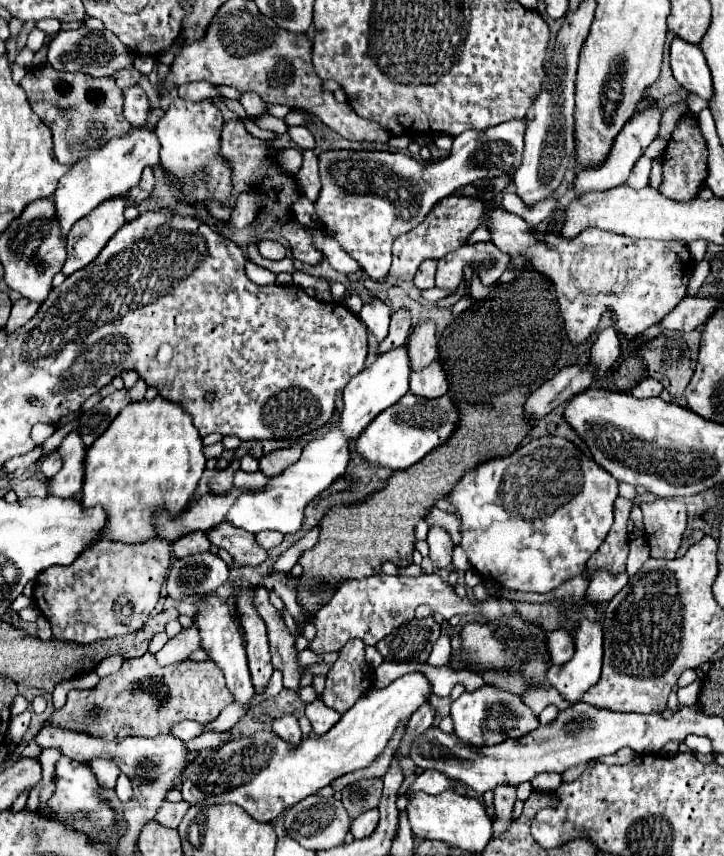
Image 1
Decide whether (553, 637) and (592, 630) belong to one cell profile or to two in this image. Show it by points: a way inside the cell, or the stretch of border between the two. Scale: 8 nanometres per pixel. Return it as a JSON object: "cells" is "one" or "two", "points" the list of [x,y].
{"cells":"two","points":[[551,664],[559,666],[563,665],[565,662],[570,661],[571,656],[574,656],[574,640],[571,638],[568,627]]}

